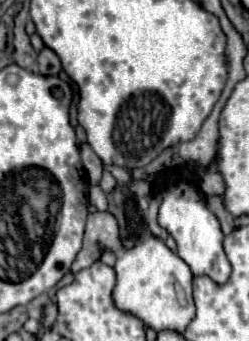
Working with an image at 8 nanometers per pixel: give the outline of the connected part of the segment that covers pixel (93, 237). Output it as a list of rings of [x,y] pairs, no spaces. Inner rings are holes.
[[[93,213],[87,217],[83,249],[79,251],[77,259],[73,261],[71,271],[77,273],[77,271],[93,265],[99,259],[101,247],[107,247],[111,251],[121,249],[117,219],[111,213]]]

